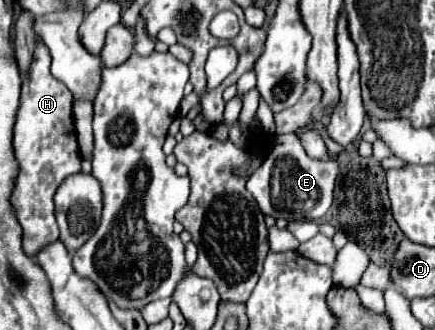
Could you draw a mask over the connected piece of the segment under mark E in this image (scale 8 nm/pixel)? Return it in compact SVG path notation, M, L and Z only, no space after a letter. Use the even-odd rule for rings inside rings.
M274 134L270 138L270 154L266 162L248 178L246 188L256 198L260 210L274 218L292 220L310 220L318 222L328 208L332 206L334 184L338 176L338 162L334 158L310 158L296 134Z

